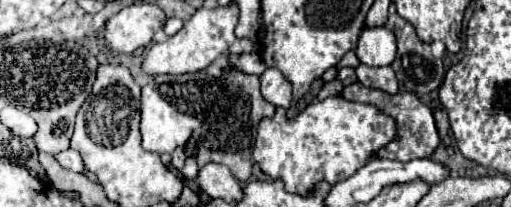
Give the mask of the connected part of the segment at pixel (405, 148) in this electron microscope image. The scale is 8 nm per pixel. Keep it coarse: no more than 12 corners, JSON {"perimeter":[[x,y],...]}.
{"perimeter":[[362,83],[342,97],[378,107],[398,127],[398,139],[376,157],[410,161],[438,147],[432,109],[412,93],[388,95]]}

